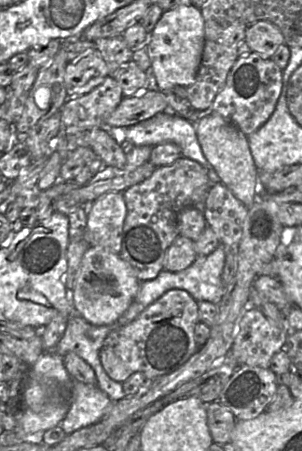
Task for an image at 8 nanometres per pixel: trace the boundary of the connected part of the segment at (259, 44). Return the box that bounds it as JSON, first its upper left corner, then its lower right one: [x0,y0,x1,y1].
[245,21,285,59]

